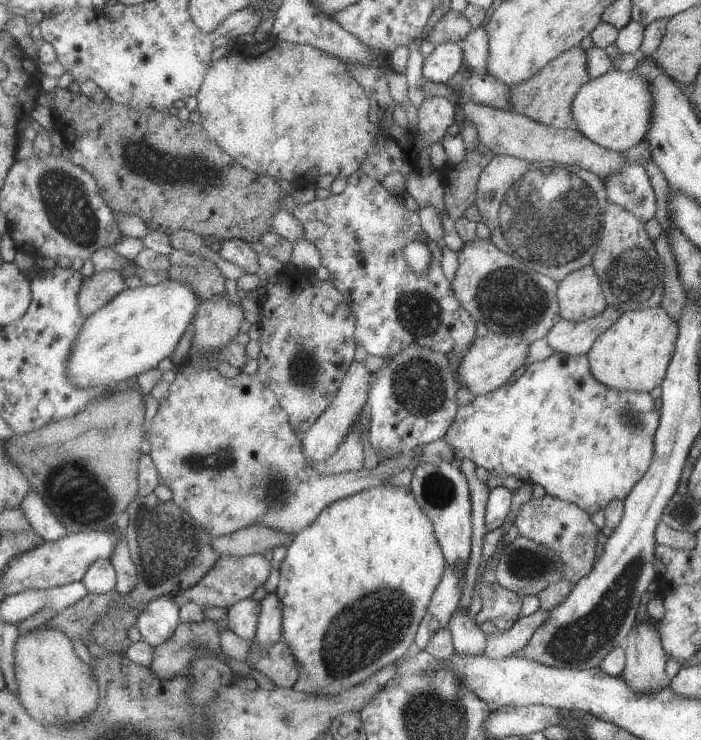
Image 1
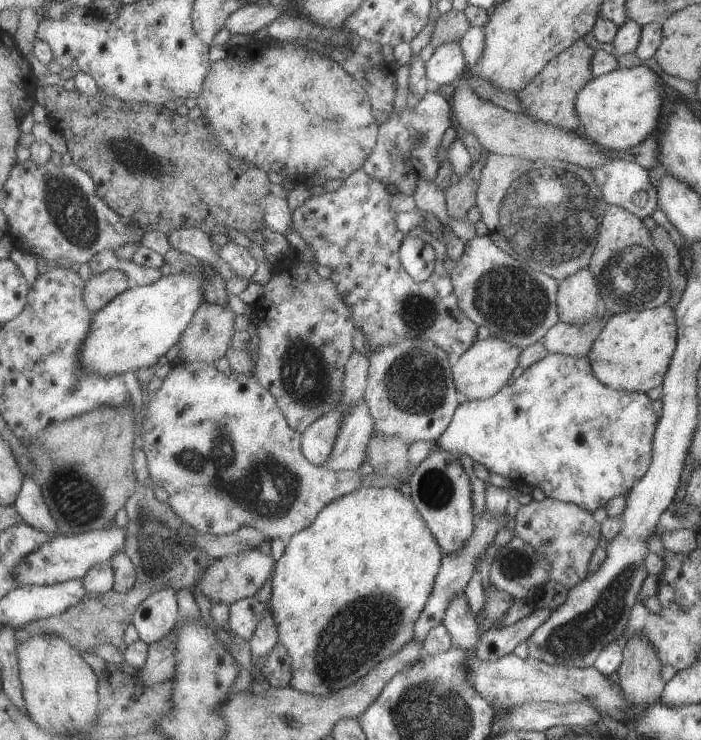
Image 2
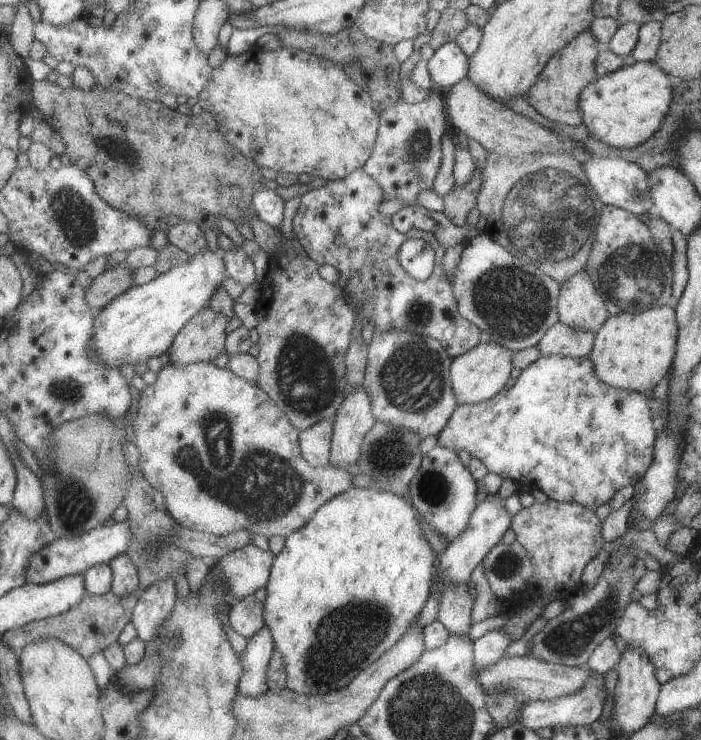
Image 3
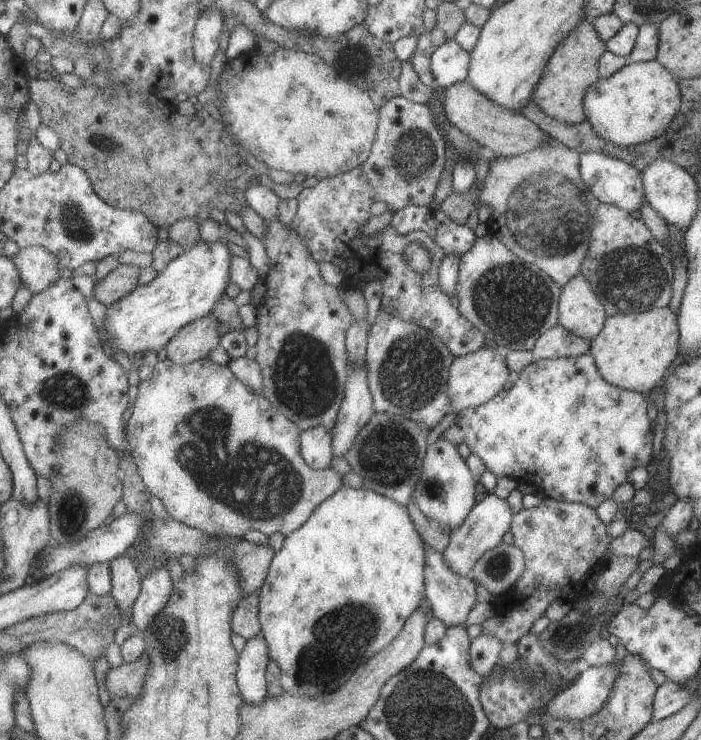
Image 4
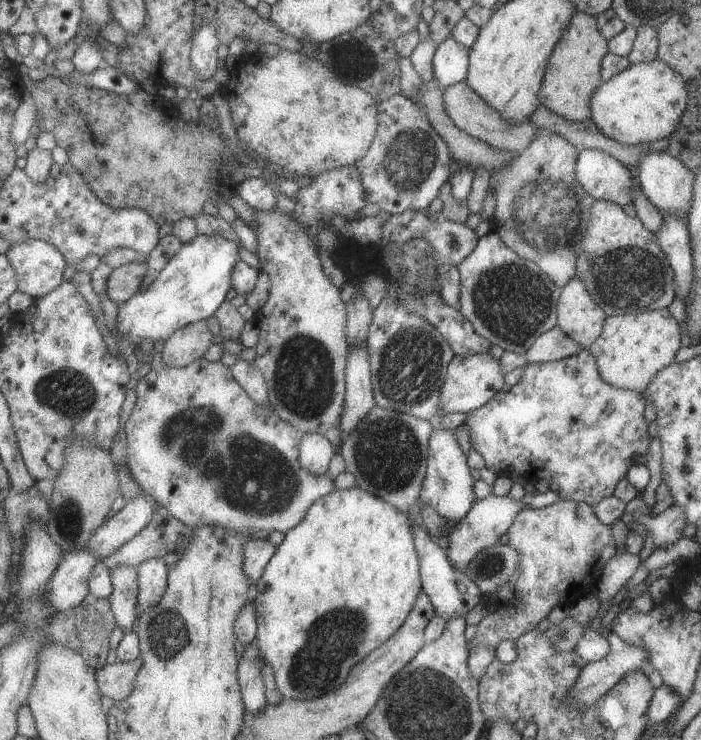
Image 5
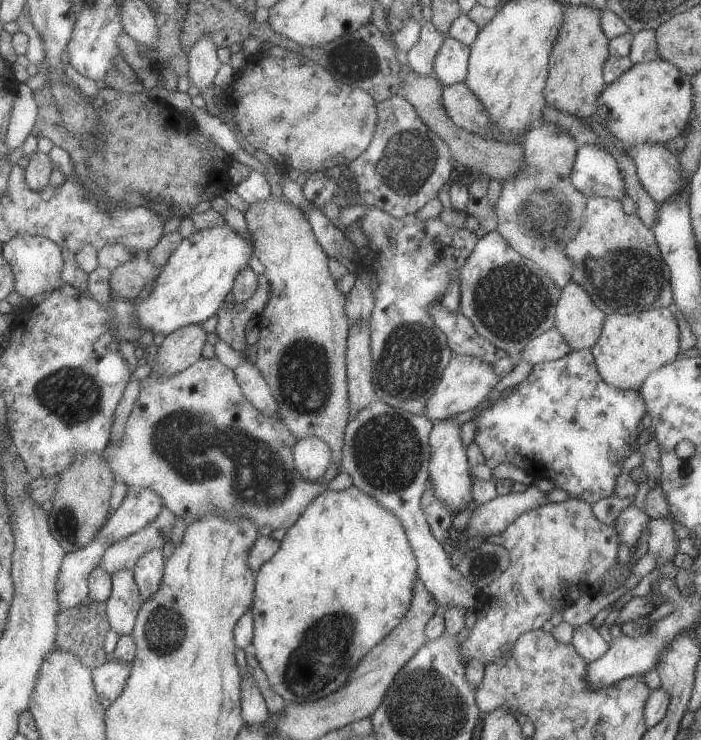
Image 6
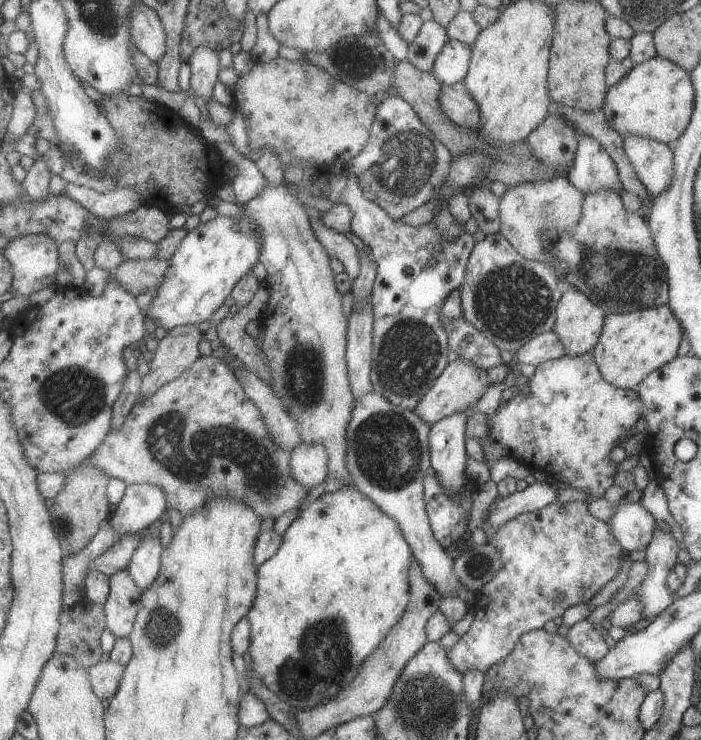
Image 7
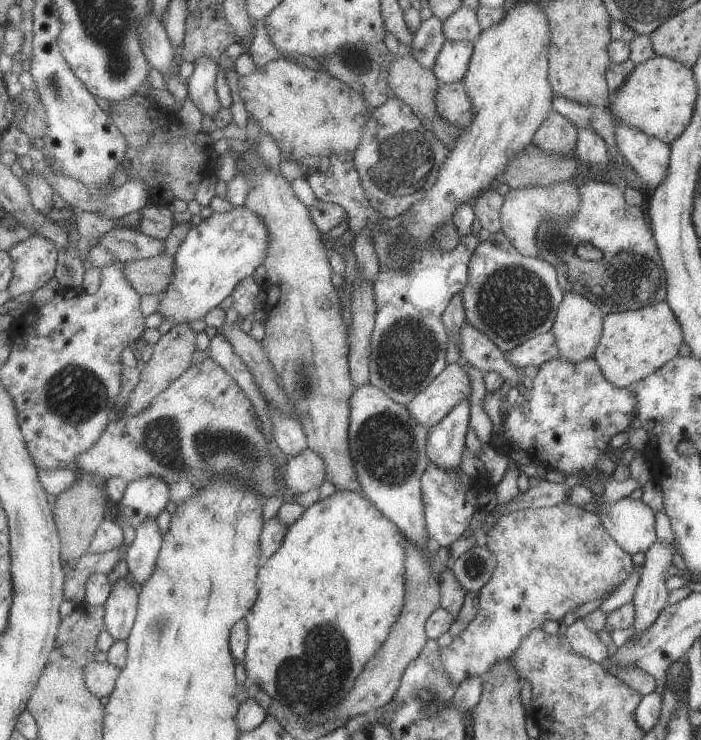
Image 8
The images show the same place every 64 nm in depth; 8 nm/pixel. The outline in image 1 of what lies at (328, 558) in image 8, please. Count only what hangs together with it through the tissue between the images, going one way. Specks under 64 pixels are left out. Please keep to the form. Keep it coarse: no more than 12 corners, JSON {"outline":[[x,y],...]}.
{"outline":[[411,487],[333,502],[280,563],[295,690],[414,650],[445,571]]}

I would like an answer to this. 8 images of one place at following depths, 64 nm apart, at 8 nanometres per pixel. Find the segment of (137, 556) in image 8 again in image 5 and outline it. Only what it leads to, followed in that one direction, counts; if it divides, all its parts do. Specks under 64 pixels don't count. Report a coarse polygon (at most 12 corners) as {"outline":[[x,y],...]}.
{"outline":[[163,558],[138,569],[139,616],[167,594],[169,566]]}

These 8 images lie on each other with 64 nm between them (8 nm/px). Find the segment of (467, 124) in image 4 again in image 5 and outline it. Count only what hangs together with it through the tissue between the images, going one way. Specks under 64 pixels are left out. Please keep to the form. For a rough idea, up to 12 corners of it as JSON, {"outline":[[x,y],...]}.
{"outline":[[465,81],[442,88],[453,124],[518,154],[535,138],[528,119],[507,124]]}

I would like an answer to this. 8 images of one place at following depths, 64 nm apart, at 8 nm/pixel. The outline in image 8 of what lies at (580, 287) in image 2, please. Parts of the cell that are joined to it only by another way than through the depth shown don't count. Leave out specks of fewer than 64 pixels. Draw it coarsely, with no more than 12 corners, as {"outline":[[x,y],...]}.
{"outline":[[579,293],[563,294],[550,331],[559,357],[591,357],[602,312]]}

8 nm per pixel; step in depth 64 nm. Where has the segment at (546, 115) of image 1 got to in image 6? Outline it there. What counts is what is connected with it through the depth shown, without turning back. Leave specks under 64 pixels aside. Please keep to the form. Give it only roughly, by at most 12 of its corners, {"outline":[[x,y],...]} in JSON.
{"outline":[[564,6],[546,105],[591,118],[605,90],[602,12]]}

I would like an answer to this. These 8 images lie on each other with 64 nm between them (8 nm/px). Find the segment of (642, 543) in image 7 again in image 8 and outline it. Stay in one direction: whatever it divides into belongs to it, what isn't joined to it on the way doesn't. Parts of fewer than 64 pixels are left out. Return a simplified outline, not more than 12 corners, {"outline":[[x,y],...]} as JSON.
{"outline":[[641,499],[602,503],[598,515],[630,555],[655,541],[654,512]]}

